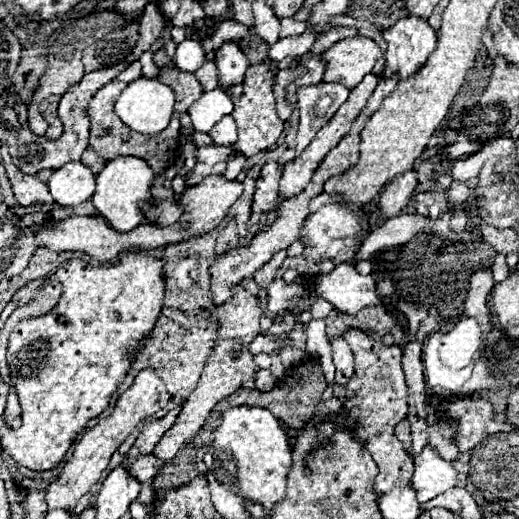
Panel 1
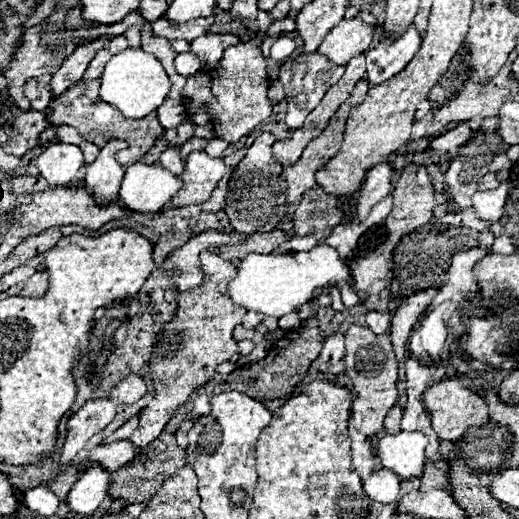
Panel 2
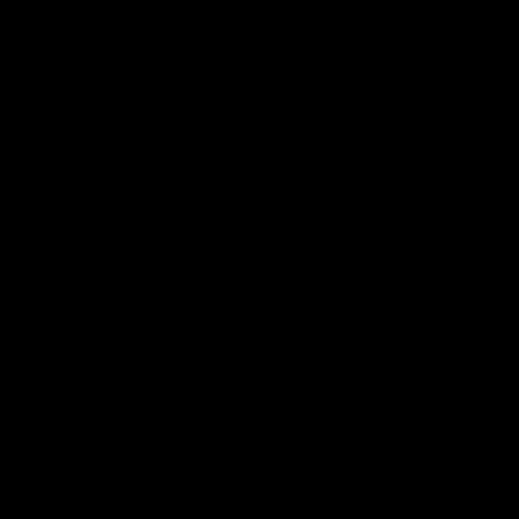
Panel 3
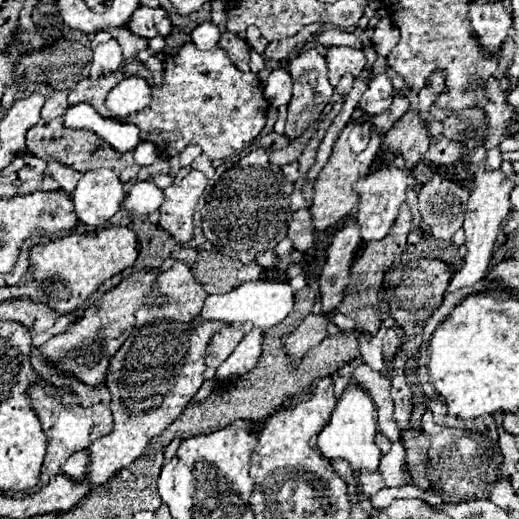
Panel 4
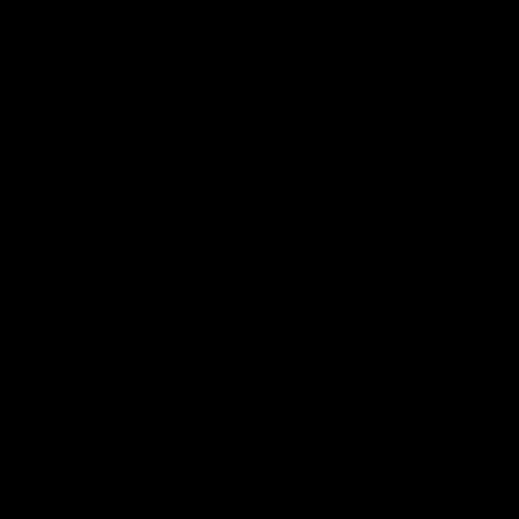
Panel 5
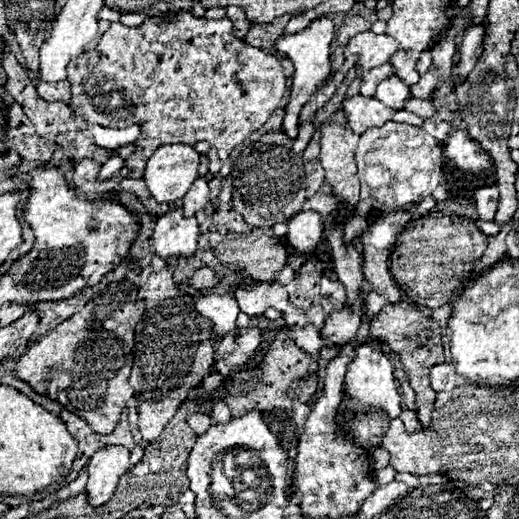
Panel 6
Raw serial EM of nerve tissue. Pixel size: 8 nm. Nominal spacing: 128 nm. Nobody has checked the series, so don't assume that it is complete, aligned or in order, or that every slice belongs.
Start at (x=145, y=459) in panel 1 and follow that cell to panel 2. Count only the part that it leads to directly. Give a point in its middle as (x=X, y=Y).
(x=115, y=456)

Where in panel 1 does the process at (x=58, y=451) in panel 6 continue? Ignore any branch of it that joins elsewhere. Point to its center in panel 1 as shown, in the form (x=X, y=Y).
(x=65, y=366)

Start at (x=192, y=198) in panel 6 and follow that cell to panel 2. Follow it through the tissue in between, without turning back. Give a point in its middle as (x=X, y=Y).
(x=202, y=174)

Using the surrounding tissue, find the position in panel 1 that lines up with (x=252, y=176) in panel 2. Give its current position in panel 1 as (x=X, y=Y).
(x=268, y=196)

